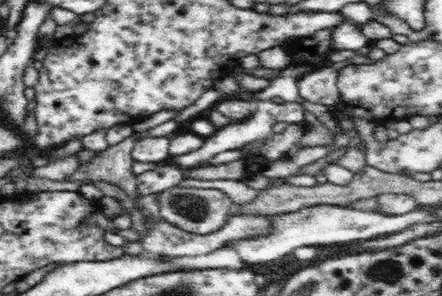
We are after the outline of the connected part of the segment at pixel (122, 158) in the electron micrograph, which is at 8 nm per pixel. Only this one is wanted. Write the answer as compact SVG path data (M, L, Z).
M127 137L121 142L109 146L106 150L95 154L86 163L79 164L78 168L65 181L80 181L92 183L104 181L117 186L124 191L137 205L142 194L137 192L136 175L132 172L131 164L134 138Z

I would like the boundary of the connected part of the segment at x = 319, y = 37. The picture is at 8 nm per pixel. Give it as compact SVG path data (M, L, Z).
M336 28L313 32L310 37L298 37L294 42L286 42L284 50L292 58L291 65L297 70L297 80L330 61L327 57L332 49L332 34Z

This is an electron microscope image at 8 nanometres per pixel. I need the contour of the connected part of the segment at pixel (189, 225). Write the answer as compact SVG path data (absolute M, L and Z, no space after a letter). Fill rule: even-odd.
M172 187L159 193L160 216L184 232L207 235L220 230L230 217L233 200L221 190Z

